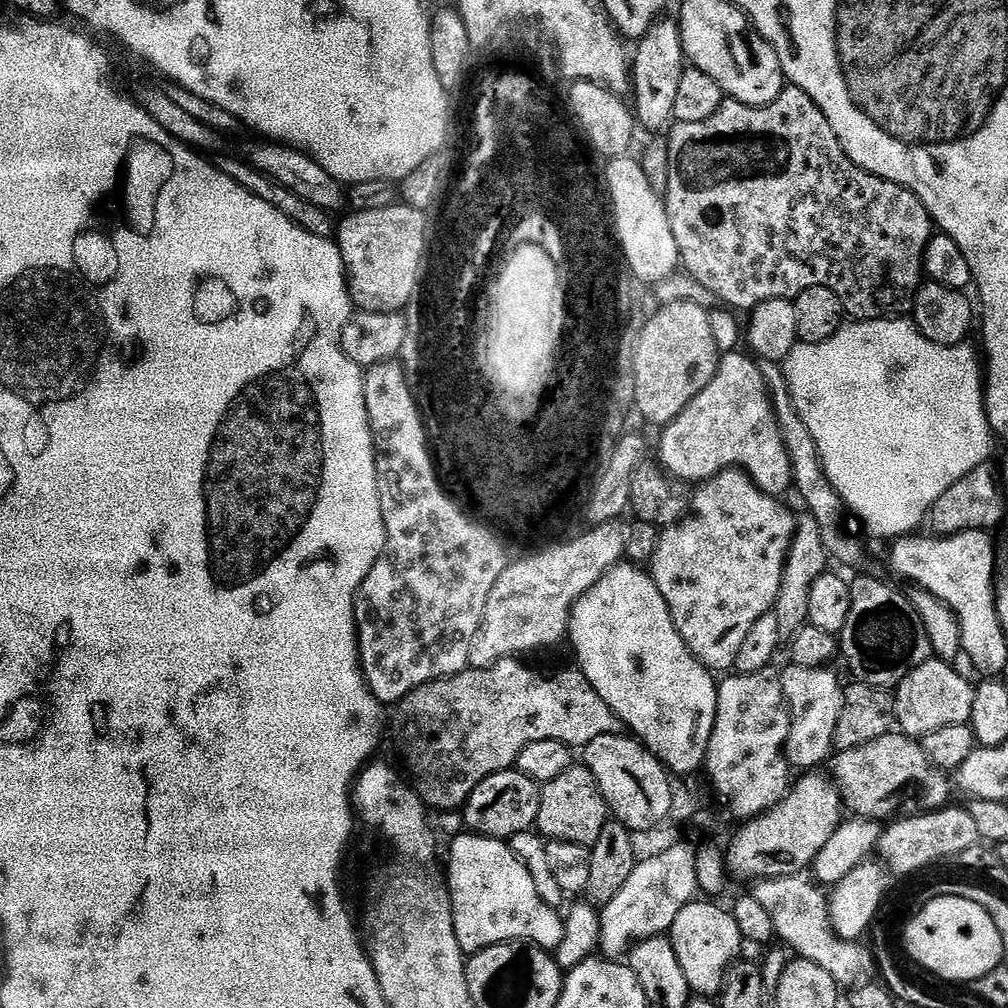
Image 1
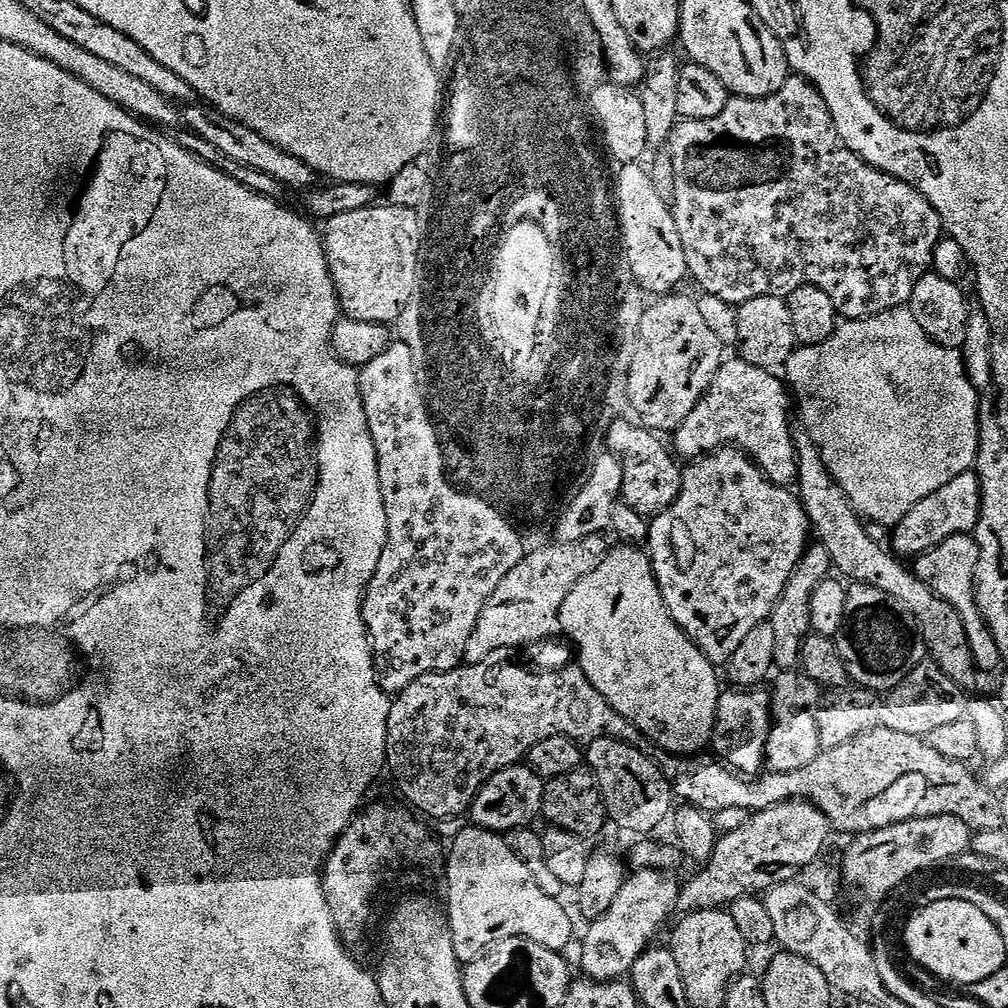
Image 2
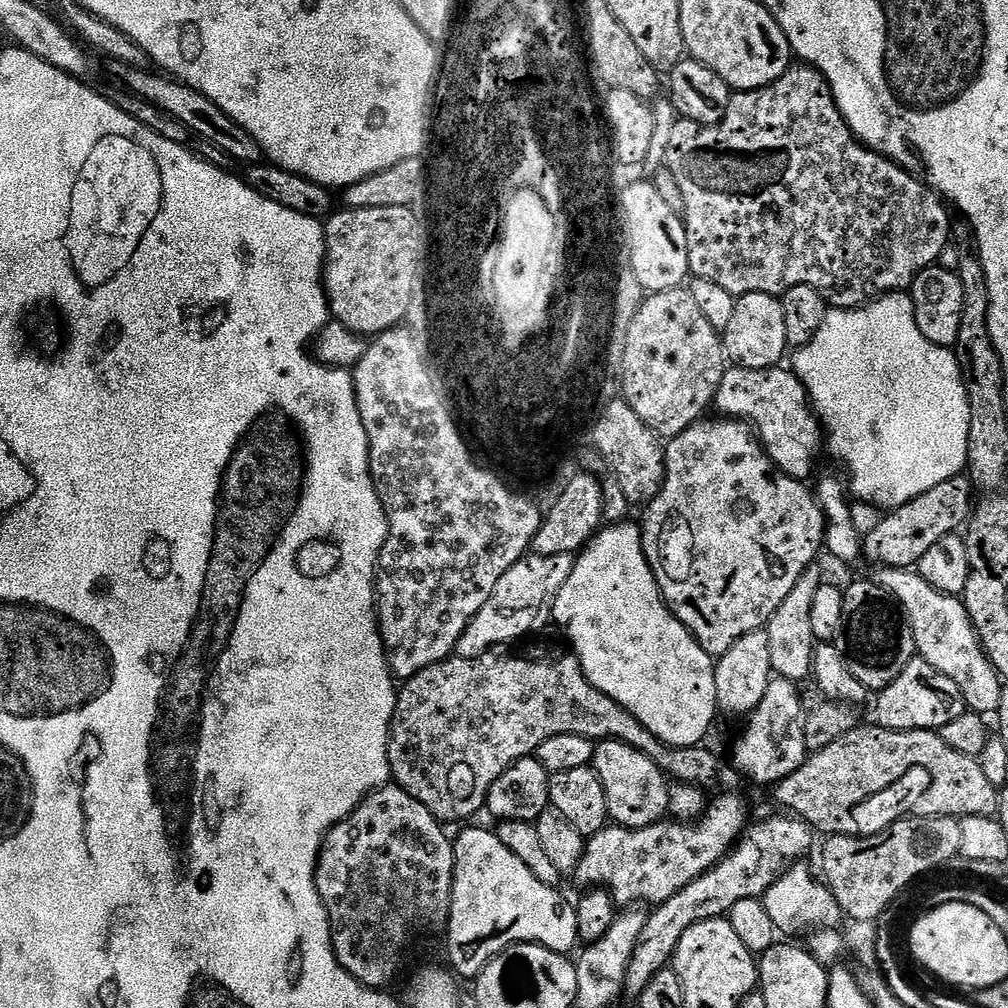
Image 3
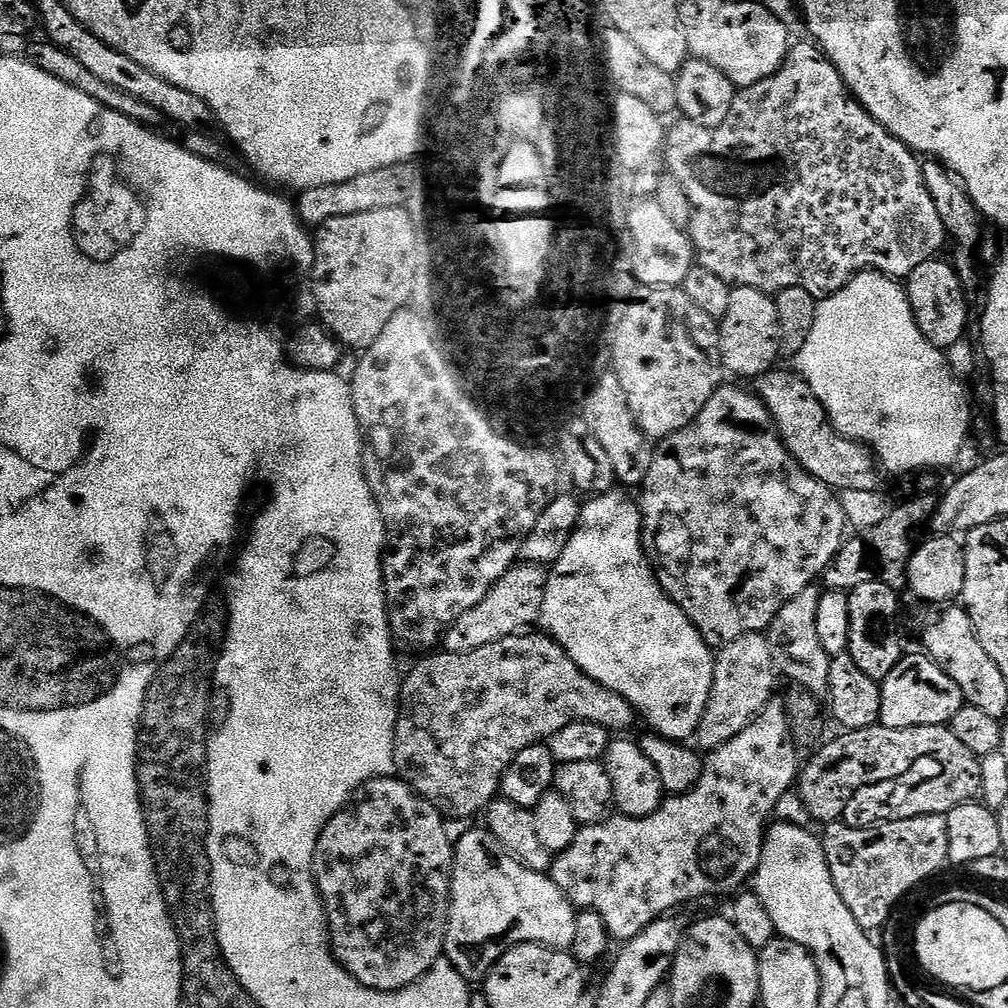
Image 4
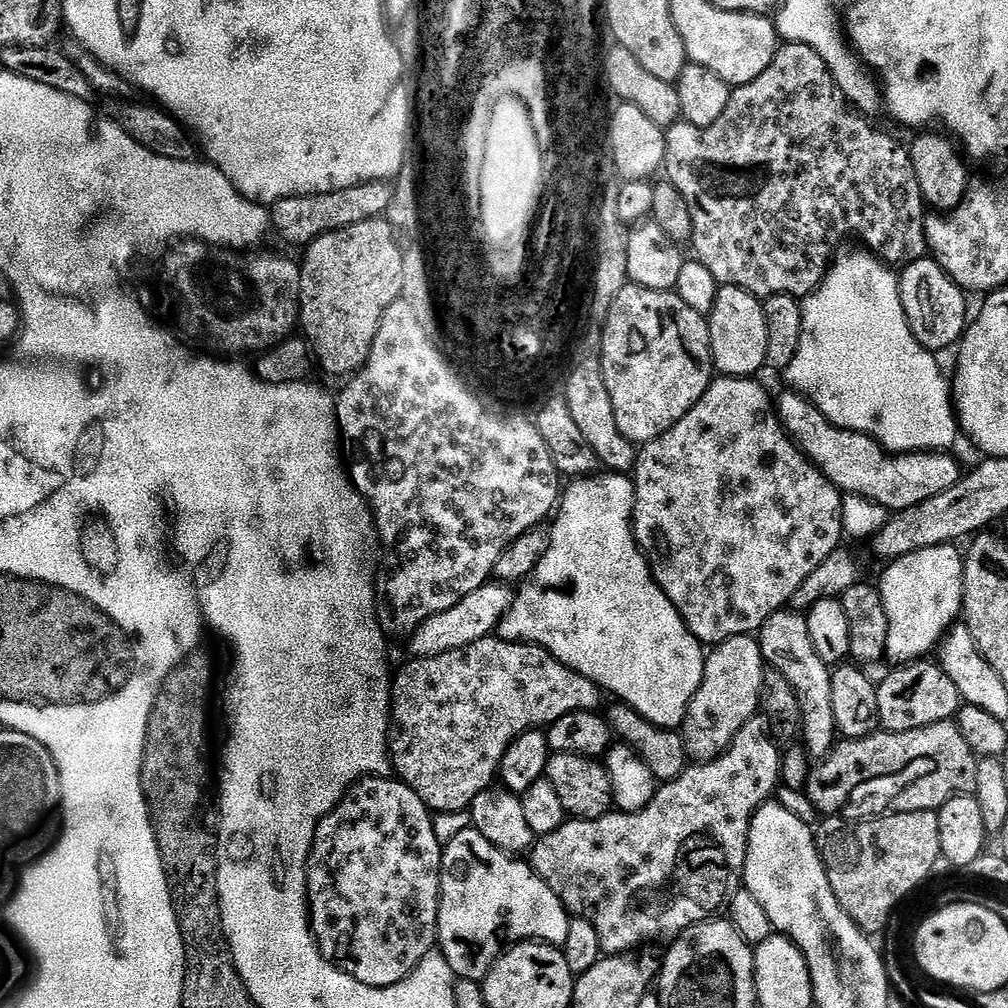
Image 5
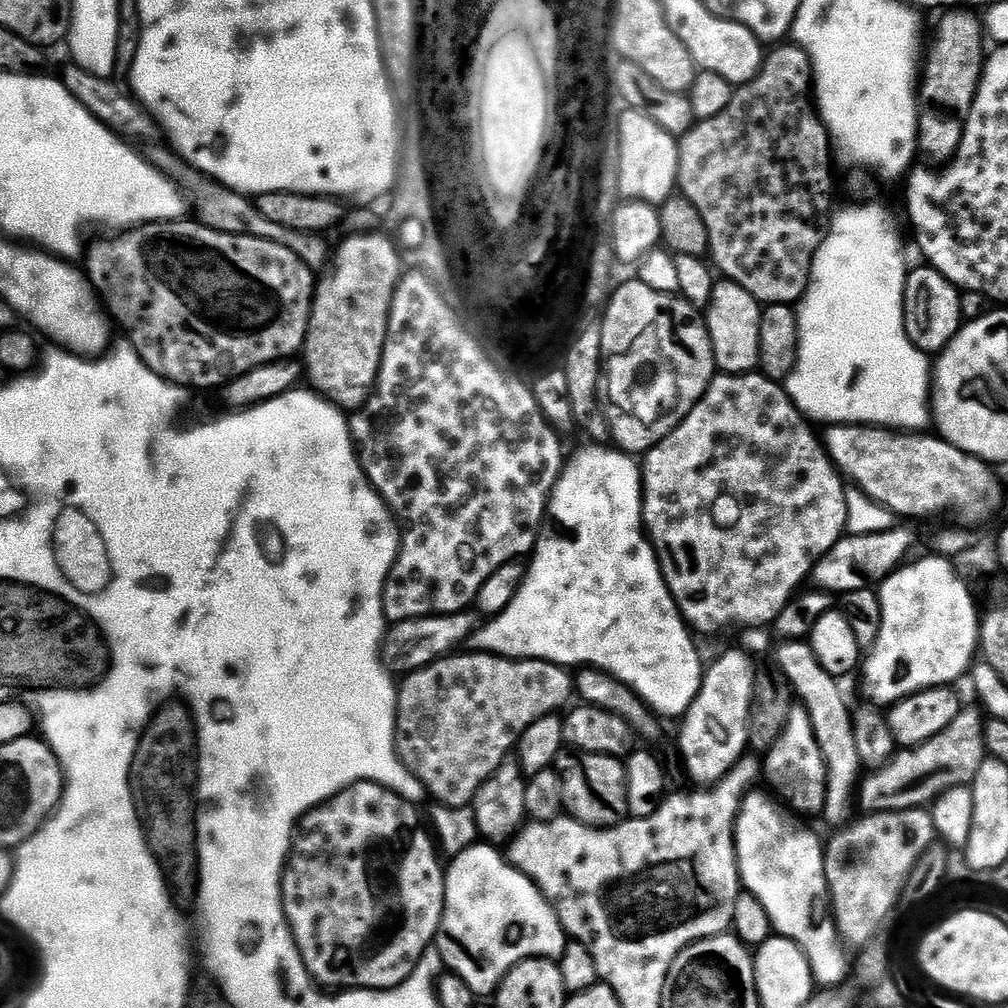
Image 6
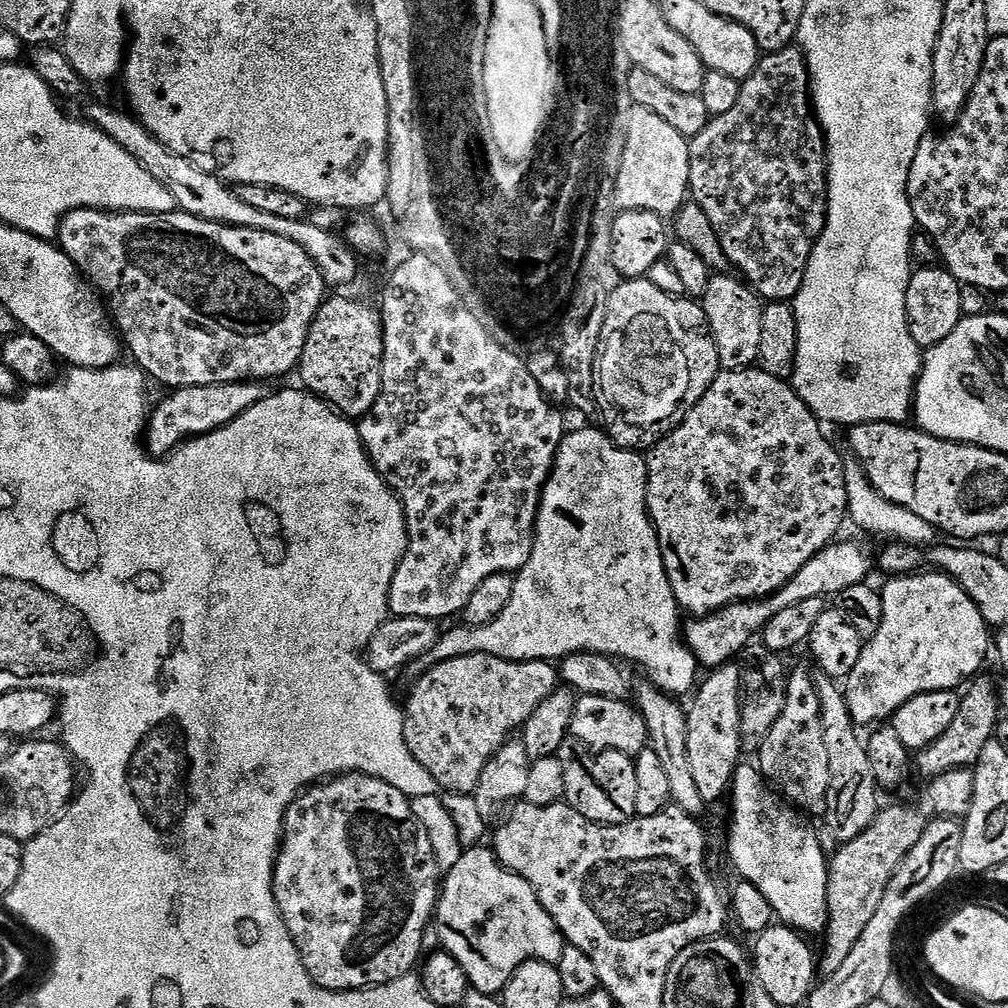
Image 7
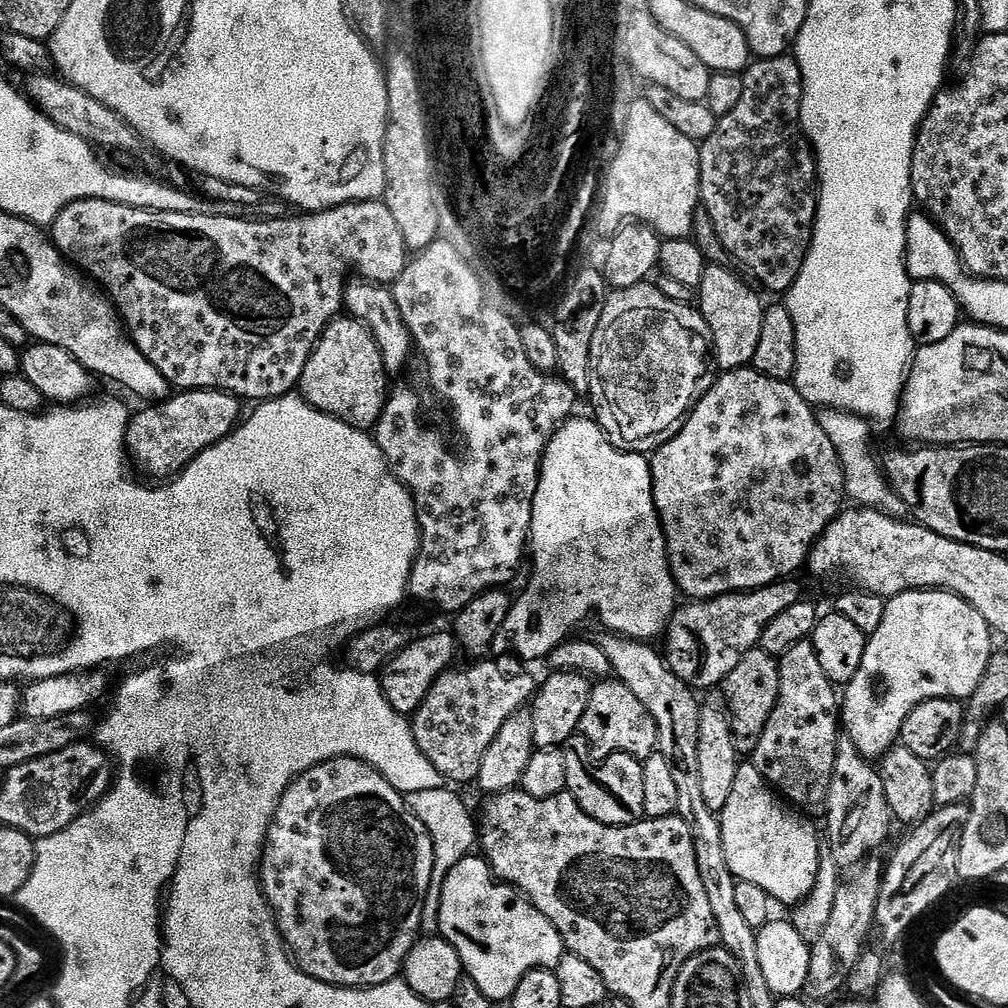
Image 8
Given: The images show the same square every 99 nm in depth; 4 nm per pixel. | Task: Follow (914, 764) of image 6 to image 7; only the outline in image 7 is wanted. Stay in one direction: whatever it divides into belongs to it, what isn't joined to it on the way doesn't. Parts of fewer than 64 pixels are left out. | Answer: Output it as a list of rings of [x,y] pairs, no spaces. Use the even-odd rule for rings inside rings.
[[[977,675],[963,689],[958,715],[954,717],[954,722],[948,727],[946,734],[942,734],[942,738],[938,738],[938,742],[934,742],[929,748],[925,748],[919,753],[920,768],[925,772],[925,777],[931,778],[959,768],[972,768],[980,759],[986,742],[990,742],[995,737],[996,725],[1002,719],[1000,693],[997,681],[994,682],[990,677],[984,675]]]

